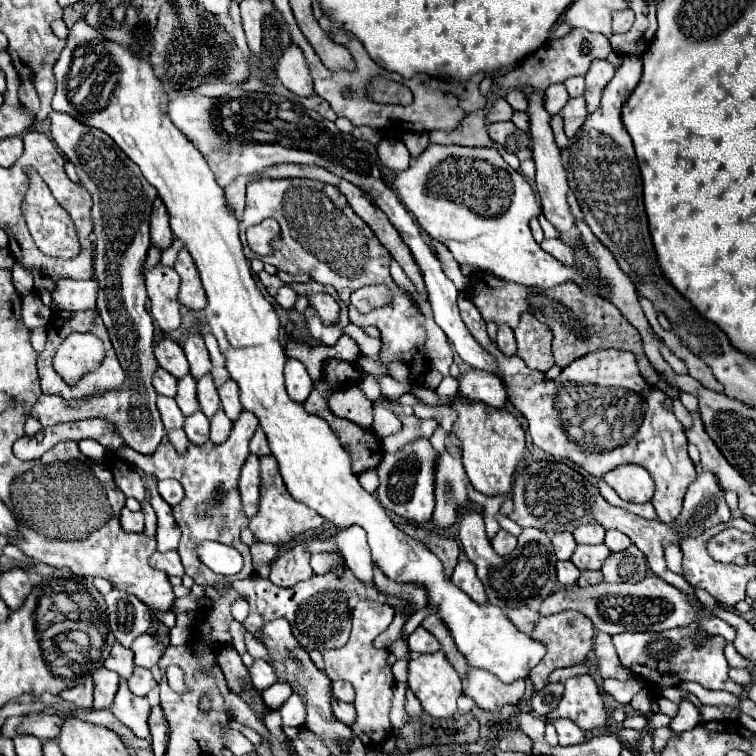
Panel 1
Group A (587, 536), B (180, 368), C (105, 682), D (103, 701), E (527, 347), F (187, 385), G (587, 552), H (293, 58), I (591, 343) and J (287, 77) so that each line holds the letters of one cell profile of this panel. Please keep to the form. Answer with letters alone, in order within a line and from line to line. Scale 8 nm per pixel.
A
B
C D
E
F
G
H J
I

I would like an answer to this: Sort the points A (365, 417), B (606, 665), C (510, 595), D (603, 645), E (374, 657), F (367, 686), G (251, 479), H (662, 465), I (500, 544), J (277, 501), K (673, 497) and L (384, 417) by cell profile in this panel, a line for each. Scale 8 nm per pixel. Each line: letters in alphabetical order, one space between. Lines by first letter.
A
B D
C
E F
G
H K
I
J
L

